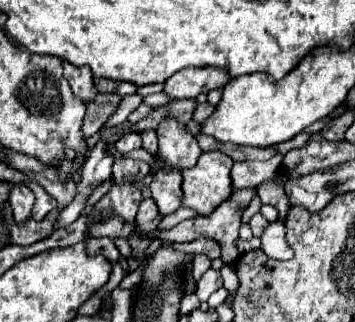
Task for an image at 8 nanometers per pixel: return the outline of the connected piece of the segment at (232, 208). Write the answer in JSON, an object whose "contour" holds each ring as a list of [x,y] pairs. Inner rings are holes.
{"contour":[[[249,188],[249,190],[235,190],[233,196],[231,196],[229,200],[225,200],[225,202],[213,212],[213,216],[197,216],[197,218],[191,218],[191,220],[183,220],[181,224],[173,226],[171,230],[163,230],[163,232],[155,230],[153,236],[149,236],[149,238],[151,238],[151,240],[159,238],[161,242],[193,242],[193,240],[199,240],[199,238],[211,238],[211,240],[219,242],[219,246],[221,246],[221,260],[223,260],[225,264],[235,264],[237,258],[241,256],[239,250],[237,250],[237,244],[235,244],[237,234],[239,234],[241,208],[245,208],[245,206],[251,202],[253,194],[255,194],[253,188]]]}

